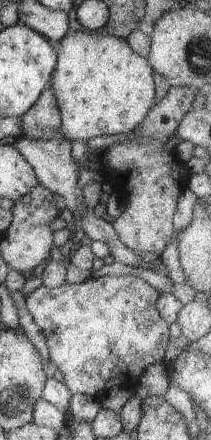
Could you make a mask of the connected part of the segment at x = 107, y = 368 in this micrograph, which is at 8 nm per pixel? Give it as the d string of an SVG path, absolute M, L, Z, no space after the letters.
M136 276L90 277L79 284L62 284L57 288L40 286L30 292L26 299L26 308L48 344L50 361L58 368L58 377L73 394L82 394L103 399L121 387L128 388L138 383L138 378L148 366L161 362L165 358L167 346L172 340L169 325L156 309L161 293Z

